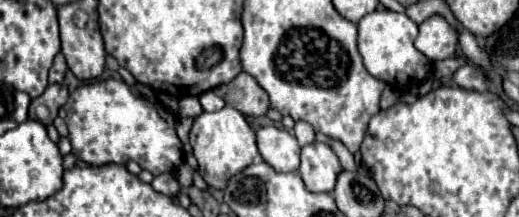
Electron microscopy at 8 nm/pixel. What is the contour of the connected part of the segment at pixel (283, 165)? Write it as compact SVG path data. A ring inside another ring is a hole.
M276 125L256 131L256 143L262 159L278 173L296 171L300 167L300 145L292 133Z

